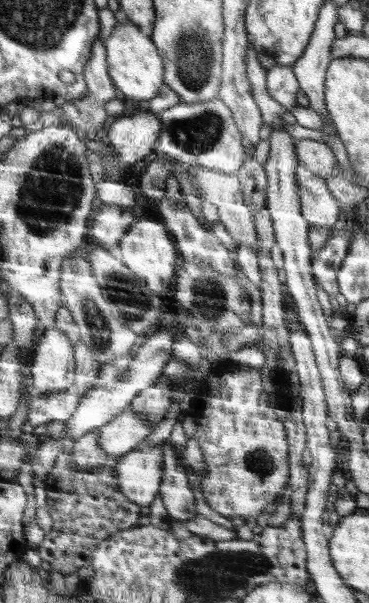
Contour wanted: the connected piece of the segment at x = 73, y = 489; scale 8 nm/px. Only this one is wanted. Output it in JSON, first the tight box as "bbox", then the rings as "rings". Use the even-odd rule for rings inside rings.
{"bbox":[38,446,139,575],"rings":[[[68,446],[44,482],[48,494],[47,508],[51,510],[55,526],[38,545],[41,557],[65,575],[91,567],[97,547],[117,533],[133,528],[139,518],[139,506],[135,506],[119,488],[118,459],[114,459],[112,466],[85,472],[79,468],[73,452],[72,446]]]}

